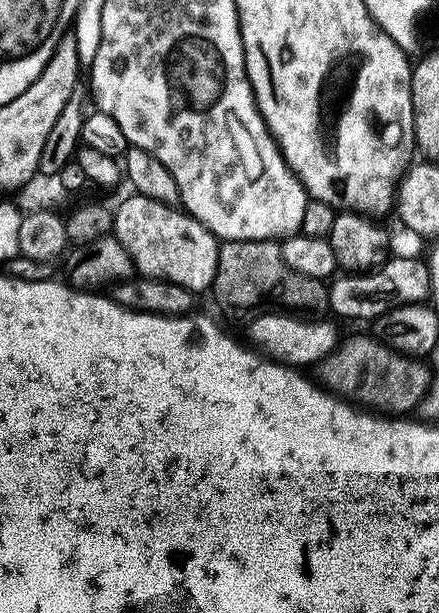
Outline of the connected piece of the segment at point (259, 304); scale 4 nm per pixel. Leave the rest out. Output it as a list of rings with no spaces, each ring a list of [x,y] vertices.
[[[225,240],[218,250],[218,266],[212,279],[210,296],[228,316],[247,321],[253,316],[282,312],[301,318],[324,318],[329,315],[328,284],[318,278],[306,278],[290,270],[282,259],[275,240]]]

